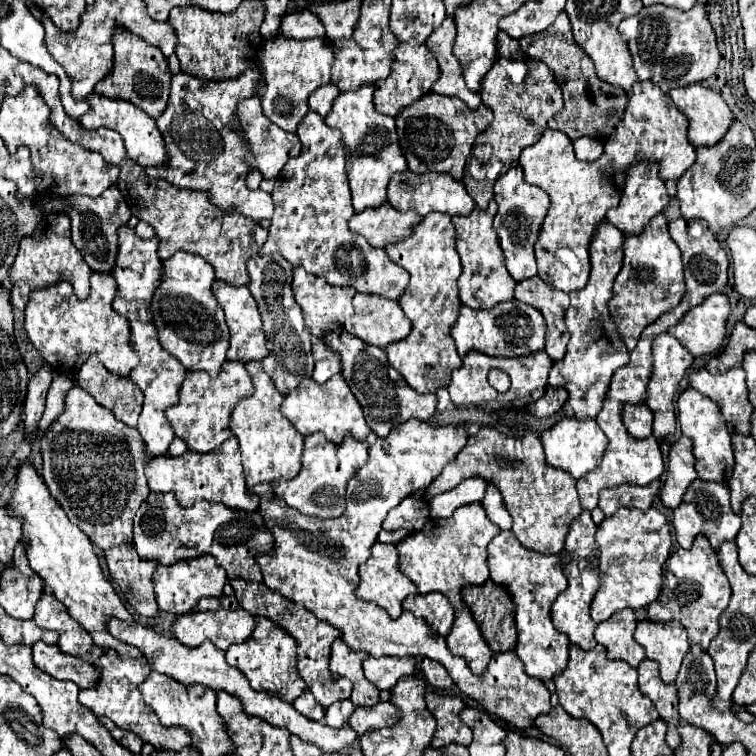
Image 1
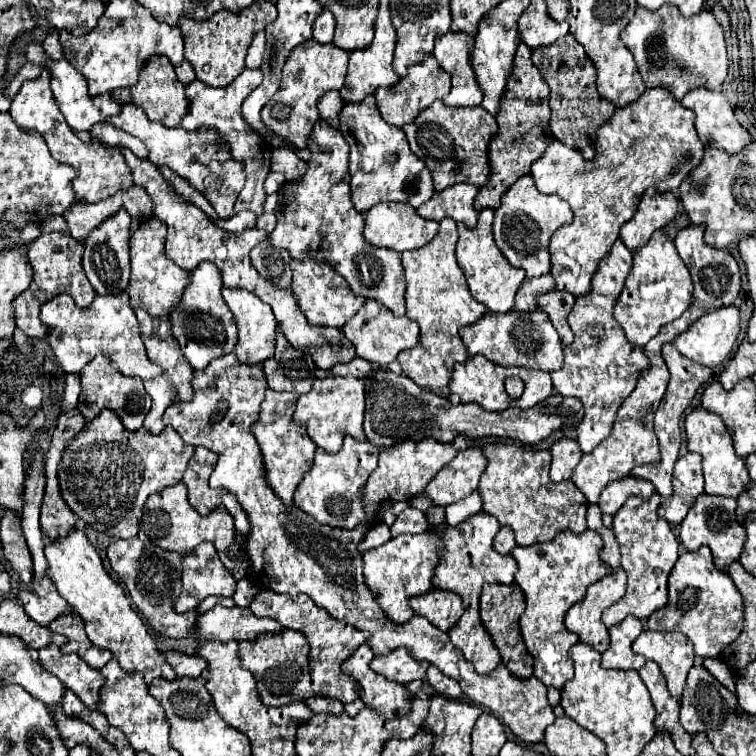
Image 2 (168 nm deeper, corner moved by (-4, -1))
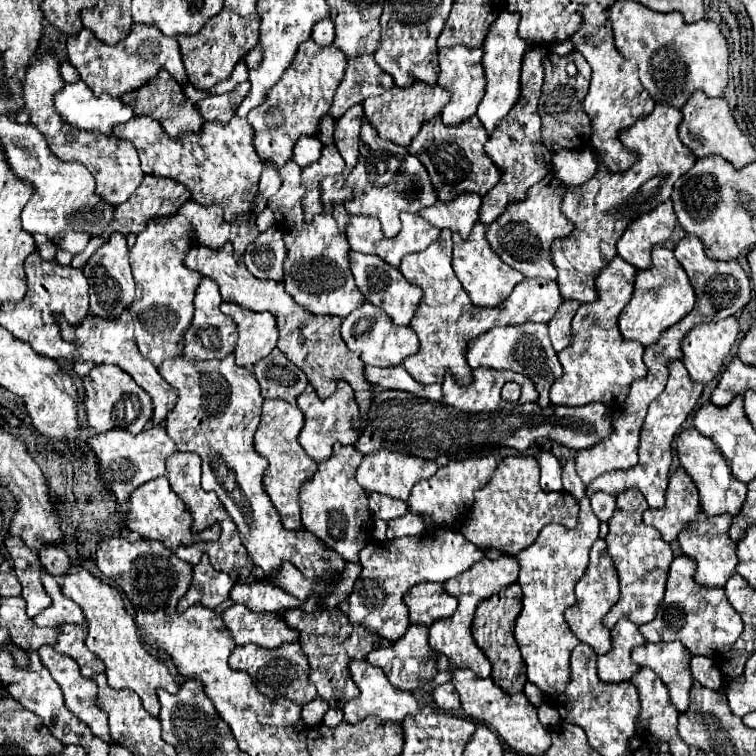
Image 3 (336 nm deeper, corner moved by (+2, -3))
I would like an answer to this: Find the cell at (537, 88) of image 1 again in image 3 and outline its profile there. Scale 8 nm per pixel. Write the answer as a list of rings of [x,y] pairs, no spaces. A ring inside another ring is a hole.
[[[531,49],[525,53],[523,69],[521,69],[521,97],[485,143],[485,153],[503,171],[501,181],[483,197],[483,205],[479,209],[479,221],[485,225],[493,223],[507,209],[509,203],[523,201],[527,197],[527,191],[551,171],[551,161],[549,161],[551,153],[543,147],[541,119],[537,113],[541,87],[543,87],[543,73],[545,73],[543,59],[545,59],[545,49]]]

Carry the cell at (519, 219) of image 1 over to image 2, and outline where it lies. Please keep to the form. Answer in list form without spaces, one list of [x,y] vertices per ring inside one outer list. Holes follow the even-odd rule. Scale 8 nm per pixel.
[[[525,175],[519,177],[501,197],[501,205],[495,211],[495,221],[493,221],[495,243],[513,267],[523,269],[527,277],[541,277],[551,271],[549,249],[547,249],[549,237],[553,235],[553,231],[557,231],[557,227],[569,223],[571,219],[573,213],[563,199],[559,199],[557,195],[539,193],[533,179]]]

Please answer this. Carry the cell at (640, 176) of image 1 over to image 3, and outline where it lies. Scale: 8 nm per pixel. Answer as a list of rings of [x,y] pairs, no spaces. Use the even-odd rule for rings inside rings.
[[[667,199],[627,227],[623,237],[617,241],[619,257],[637,269],[651,267],[651,249],[671,237],[675,223],[677,217],[673,211],[673,201]]]

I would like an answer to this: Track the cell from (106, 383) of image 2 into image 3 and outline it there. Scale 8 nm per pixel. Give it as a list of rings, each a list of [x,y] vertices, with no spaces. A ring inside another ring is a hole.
[[[97,365],[83,379],[85,389],[85,407],[87,421],[93,433],[103,433],[111,429],[125,429],[129,433],[141,433],[151,419],[151,397],[119,367],[115,365]]]

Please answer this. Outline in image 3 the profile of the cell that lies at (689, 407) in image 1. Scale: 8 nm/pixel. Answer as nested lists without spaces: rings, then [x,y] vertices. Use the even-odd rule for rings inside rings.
[[[691,427],[691,429],[685,429],[677,439],[677,455],[679,455],[681,467],[687,471],[687,475],[693,479],[693,483],[699,491],[701,509],[707,515],[729,513],[731,517],[735,517],[739,513],[739,507],[743,507],[743,503],[745,503],[747,485],[733,477],[729,463],[723,459],[721,451],[717,451],[715,443],[711,443],[711,439],[703,437],[697,429]]]

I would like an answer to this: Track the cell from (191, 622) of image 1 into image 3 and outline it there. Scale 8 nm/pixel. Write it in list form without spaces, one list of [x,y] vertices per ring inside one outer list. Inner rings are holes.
[[[233,605],[221,617],[237,645],[255,643],[259,647],[273,649],[281,643],[299,639],[299,631],[287,627],[279,613],[255,613],[245,605]]]

